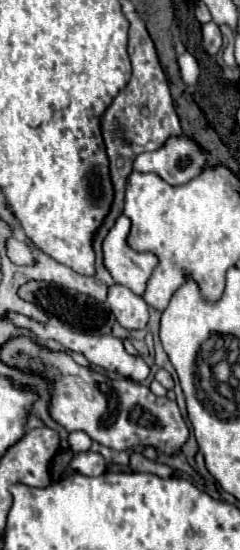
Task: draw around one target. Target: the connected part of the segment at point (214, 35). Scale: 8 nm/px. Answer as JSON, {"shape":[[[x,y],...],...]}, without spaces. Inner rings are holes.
{"shape":[[[214,21],[202,25],[202,41],[204,41],[204,49],[210,55],[216,55],[222,49],[222,33]]]}

